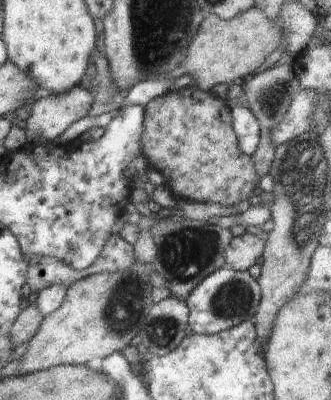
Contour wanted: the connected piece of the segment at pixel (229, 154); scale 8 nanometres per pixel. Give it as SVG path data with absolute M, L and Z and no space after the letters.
M190 84L153 98L146 106L145 124L141 154L149 167L162 174L163 185L172 192L174 198L191 202L212 202L228 207L244 203L244 199L258 186L259 176L254 170L254 160L239 148L230 119L230 107L224 99L214 97L211 90L203 90Z

